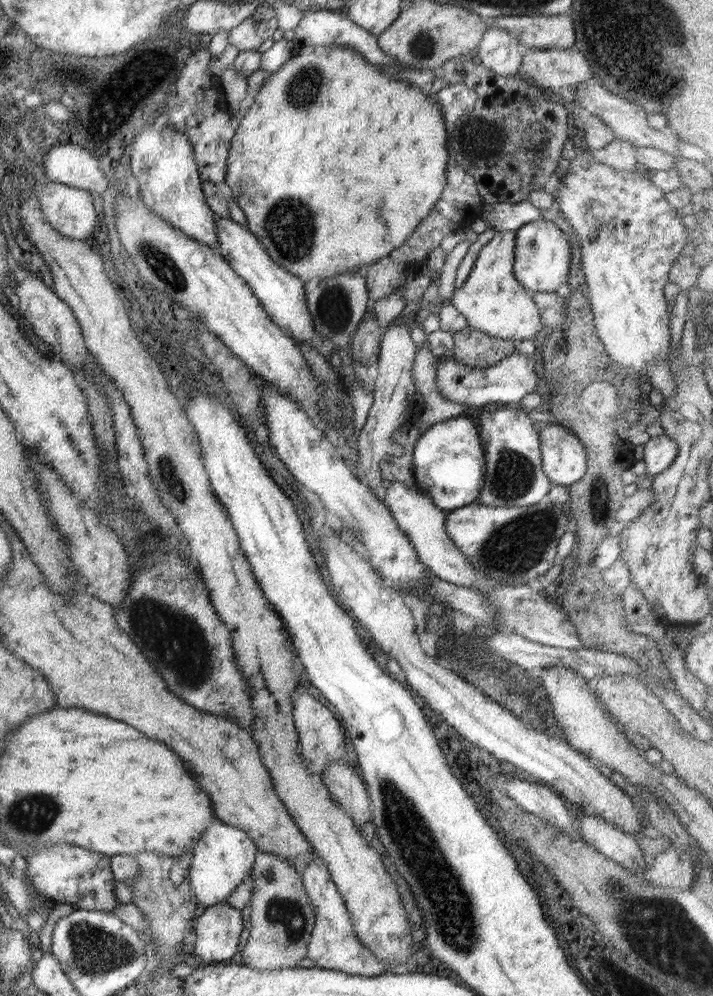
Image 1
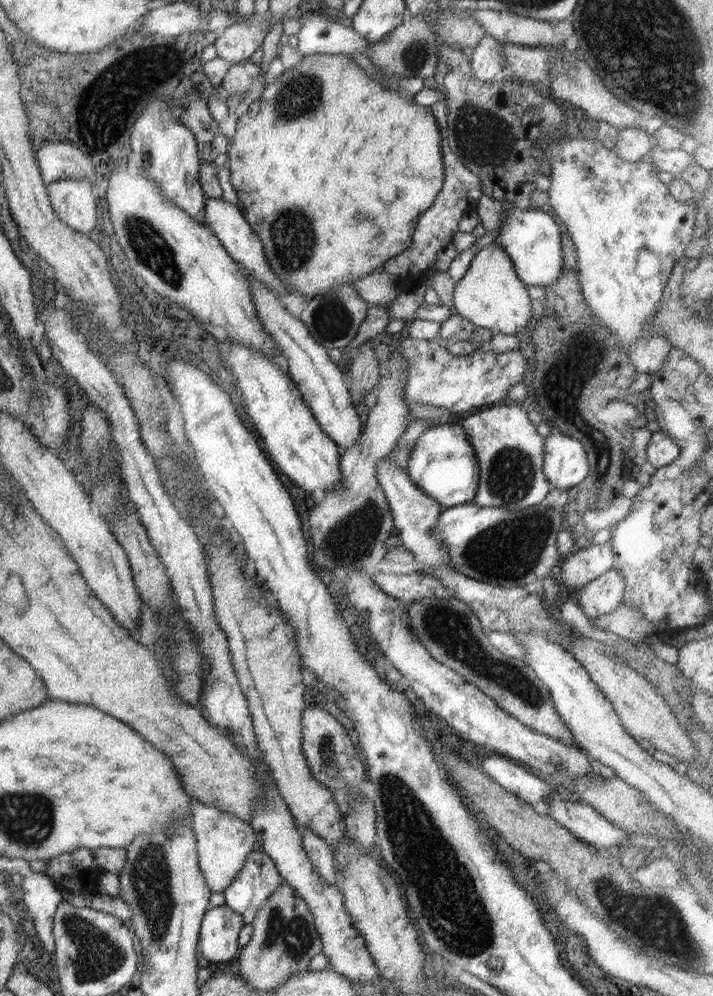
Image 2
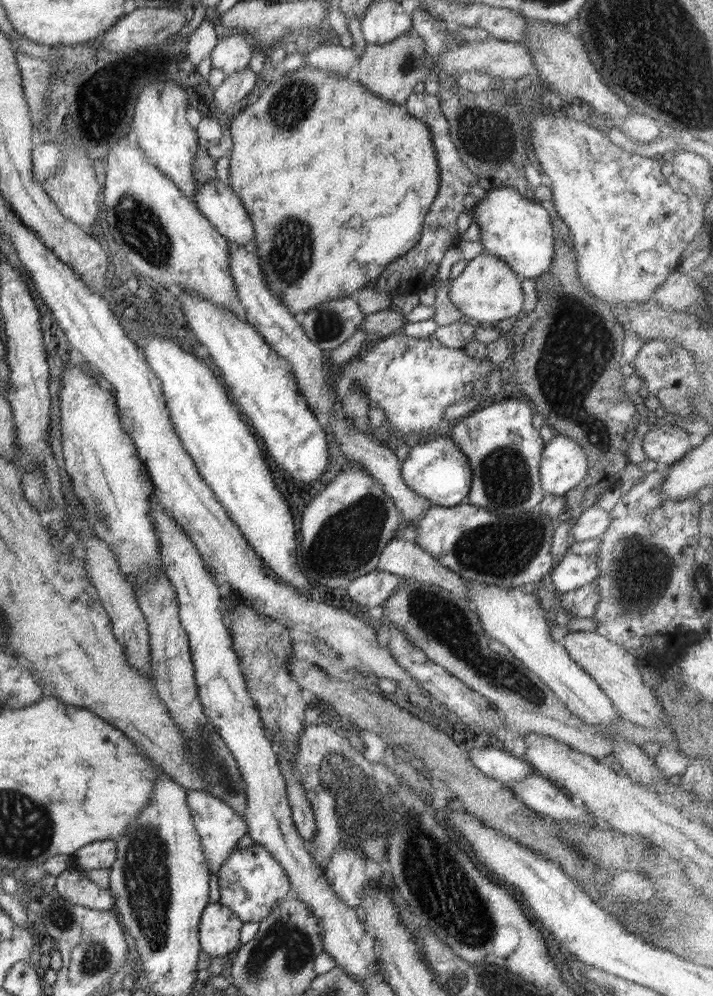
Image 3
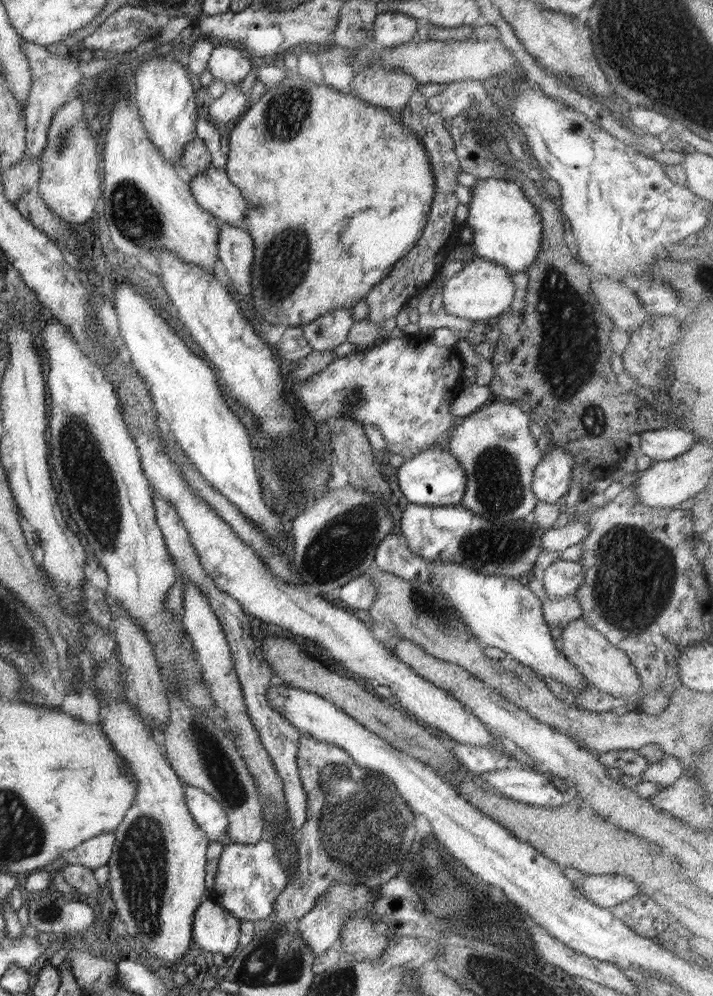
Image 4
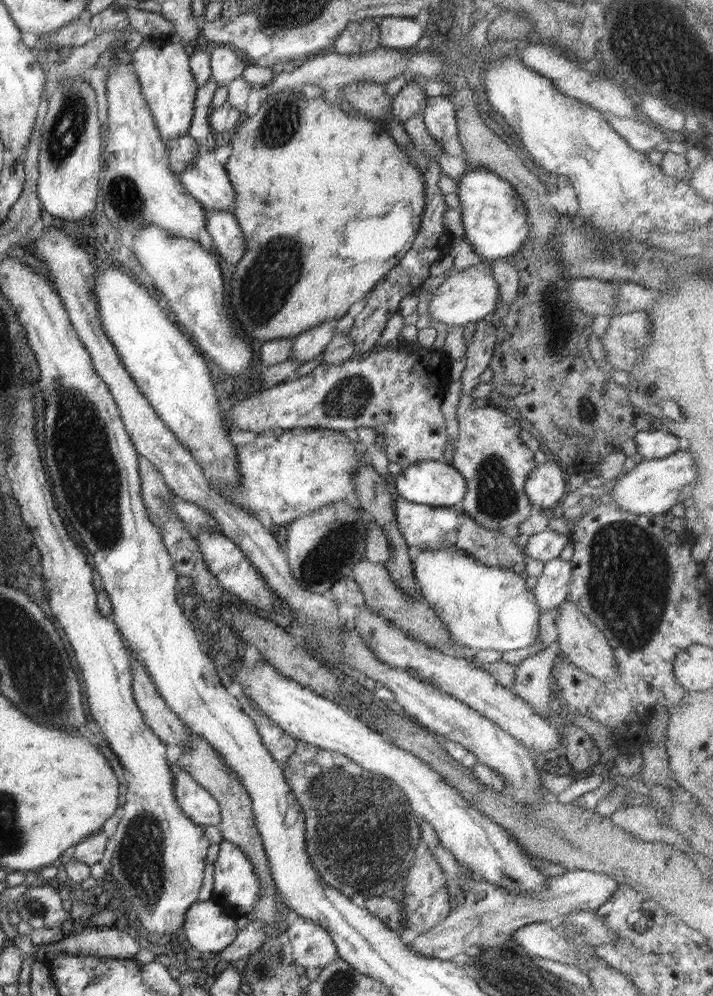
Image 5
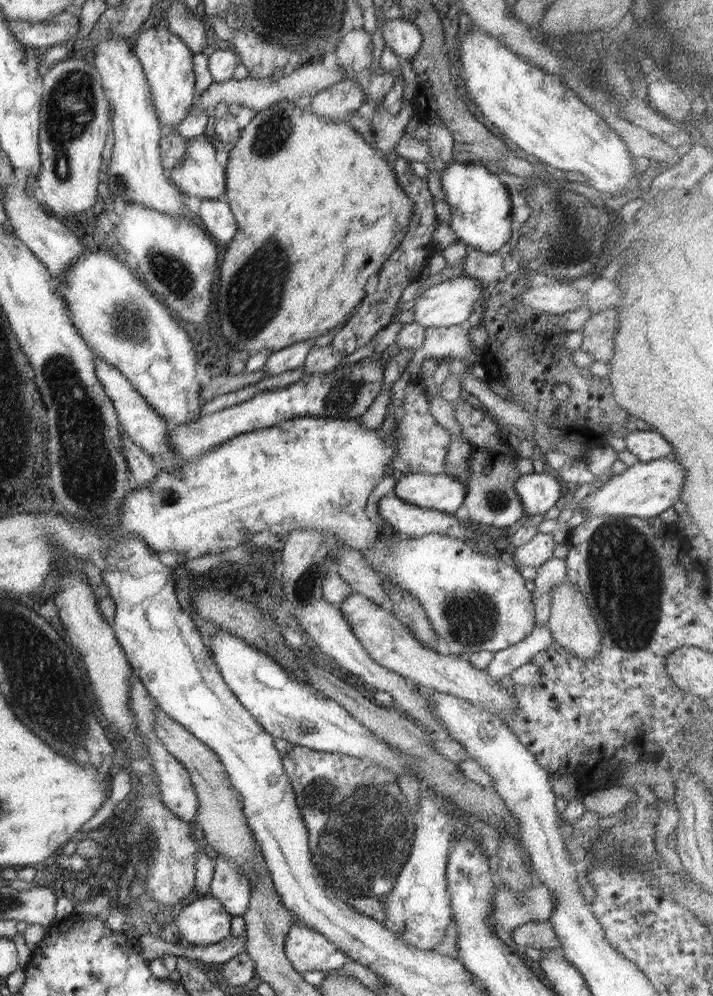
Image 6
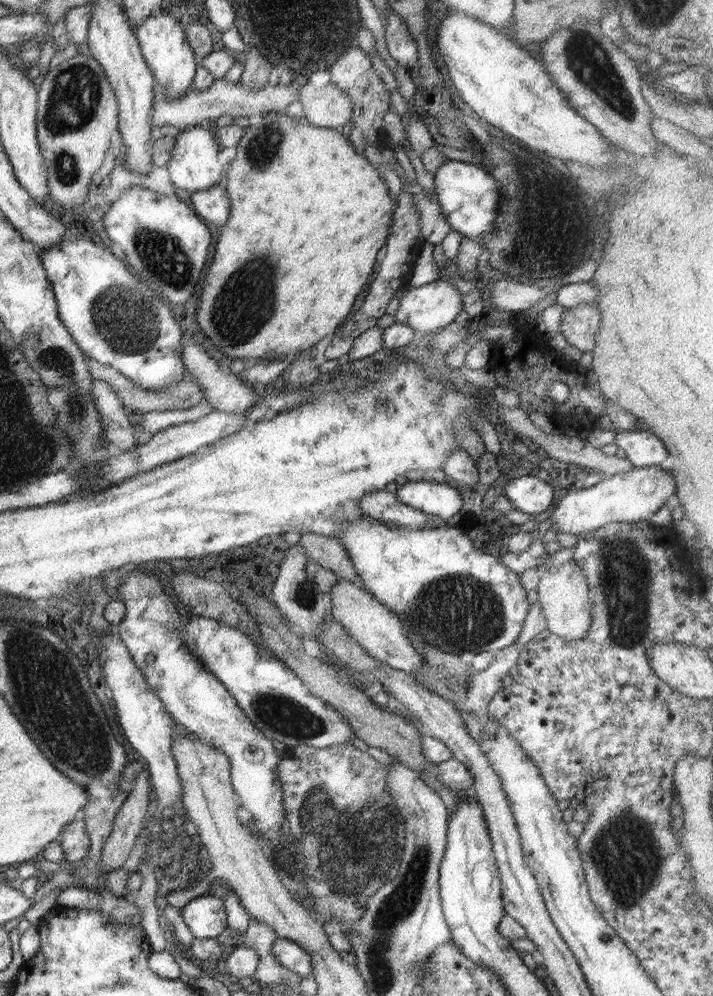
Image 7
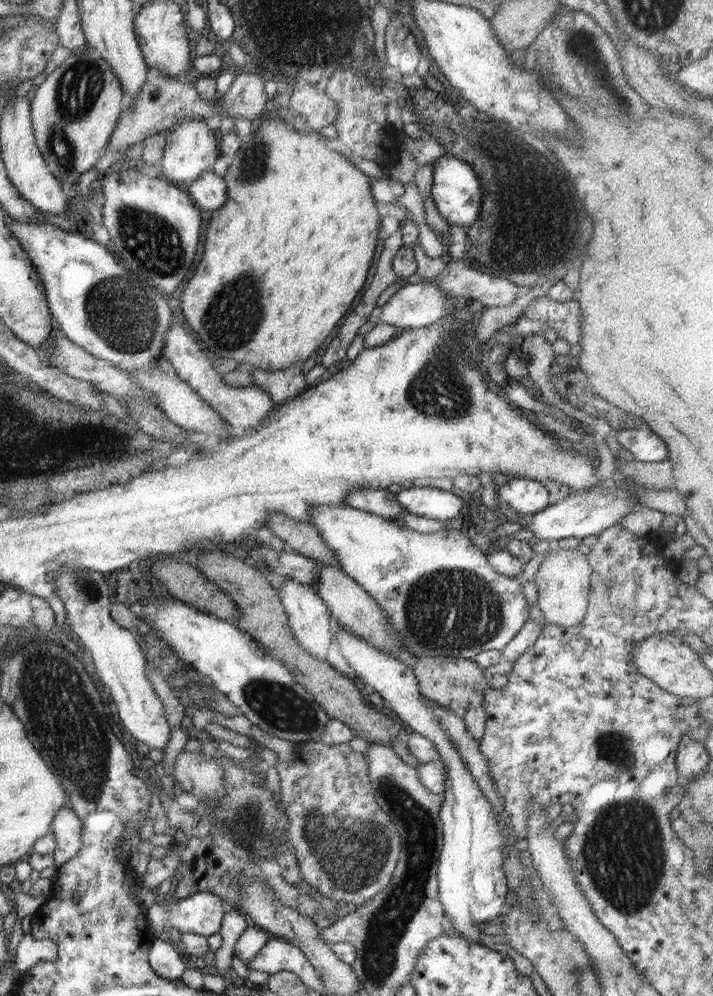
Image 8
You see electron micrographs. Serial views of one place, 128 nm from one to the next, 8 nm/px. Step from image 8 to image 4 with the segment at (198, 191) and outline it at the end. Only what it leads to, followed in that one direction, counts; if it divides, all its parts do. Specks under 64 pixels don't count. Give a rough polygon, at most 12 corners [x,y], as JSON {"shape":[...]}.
{"shape":[[221,224],[218,259],[233,288],[250,302],[253,238]]}

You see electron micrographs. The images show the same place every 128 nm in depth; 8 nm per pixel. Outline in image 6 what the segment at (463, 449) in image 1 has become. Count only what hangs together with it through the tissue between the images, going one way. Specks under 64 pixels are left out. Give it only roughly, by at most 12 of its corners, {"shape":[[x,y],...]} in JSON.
{"shape":[[408,473],[396,496],[455,514],[467,488],[452,475]]}

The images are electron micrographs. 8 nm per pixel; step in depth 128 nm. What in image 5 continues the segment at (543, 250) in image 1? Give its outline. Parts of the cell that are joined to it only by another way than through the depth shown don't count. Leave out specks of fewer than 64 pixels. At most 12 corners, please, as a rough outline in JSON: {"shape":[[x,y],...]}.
{"shape":[[486,168],[458,178],[462,226],[486,262],[529,235],[524,201]]}

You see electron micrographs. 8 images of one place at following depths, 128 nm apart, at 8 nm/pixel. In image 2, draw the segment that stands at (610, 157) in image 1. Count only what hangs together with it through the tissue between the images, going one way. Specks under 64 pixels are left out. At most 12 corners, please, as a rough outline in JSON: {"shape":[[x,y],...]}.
{"shape":[[645,127],[618,130],[612,150],[625,161],[640,161],[654,146]]}

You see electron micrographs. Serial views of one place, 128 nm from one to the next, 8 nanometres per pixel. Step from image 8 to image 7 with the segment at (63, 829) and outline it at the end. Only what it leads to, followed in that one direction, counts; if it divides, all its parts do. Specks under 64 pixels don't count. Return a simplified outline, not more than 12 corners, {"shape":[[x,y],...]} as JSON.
{"shape":[[80,817],[57,838],[63,863],[80,862],[90,852],[90,839]]}

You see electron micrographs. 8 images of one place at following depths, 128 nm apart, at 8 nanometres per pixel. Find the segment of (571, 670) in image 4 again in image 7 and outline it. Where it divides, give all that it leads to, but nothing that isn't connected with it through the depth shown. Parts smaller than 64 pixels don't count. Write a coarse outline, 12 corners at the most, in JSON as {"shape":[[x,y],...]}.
{"shape":[[362,516],[363,588],[458,656],[516,644],[520,575],[458,528]]}

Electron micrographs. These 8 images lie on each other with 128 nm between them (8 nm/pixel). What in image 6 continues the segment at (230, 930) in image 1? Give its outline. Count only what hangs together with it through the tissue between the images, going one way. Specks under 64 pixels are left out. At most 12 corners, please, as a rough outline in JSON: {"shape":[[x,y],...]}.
{"shape":[[212,896],[192,897],[175,920],[192,946],[224,941],[230,920]]}

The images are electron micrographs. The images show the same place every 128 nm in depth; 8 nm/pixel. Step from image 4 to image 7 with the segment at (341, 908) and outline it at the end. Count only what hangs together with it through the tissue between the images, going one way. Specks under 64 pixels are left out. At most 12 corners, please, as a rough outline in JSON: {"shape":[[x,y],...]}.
{"shape":[[278,938],[274,958],[286,969],[307,977],[310,955],[300,945]]}

